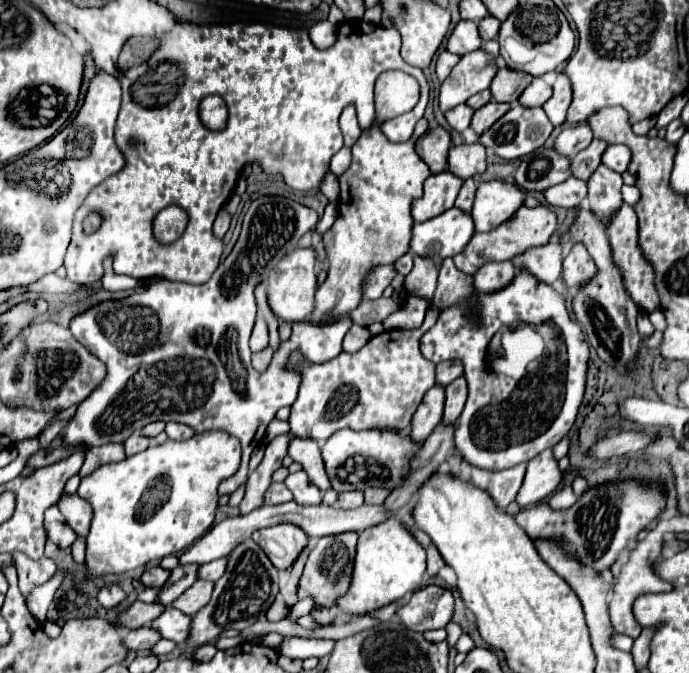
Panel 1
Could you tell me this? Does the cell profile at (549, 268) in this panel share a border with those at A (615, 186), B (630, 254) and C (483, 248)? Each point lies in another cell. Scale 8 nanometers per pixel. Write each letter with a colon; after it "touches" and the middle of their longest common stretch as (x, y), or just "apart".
A: apart
B: apart
C: touches (532, 247)

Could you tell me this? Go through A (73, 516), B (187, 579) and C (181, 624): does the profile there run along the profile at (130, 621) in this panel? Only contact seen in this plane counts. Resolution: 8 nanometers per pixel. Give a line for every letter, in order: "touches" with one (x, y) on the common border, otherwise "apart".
A: apart
B: touches (161, 602)
C: touches (158, 615)

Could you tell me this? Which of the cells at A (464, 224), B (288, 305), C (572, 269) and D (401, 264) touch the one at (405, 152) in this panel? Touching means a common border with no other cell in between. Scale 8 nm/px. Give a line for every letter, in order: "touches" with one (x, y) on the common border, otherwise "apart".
A: touches (410, 236)
B: touches (313, 302)
C: apart
D: touches (400, 255)

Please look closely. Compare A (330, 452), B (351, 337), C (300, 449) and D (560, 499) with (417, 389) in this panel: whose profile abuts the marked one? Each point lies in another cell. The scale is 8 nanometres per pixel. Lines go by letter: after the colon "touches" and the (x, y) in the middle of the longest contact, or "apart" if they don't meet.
A: touches (365, 429)
B: touches (359, 348)
C: touches (307, 438)
D: apart

